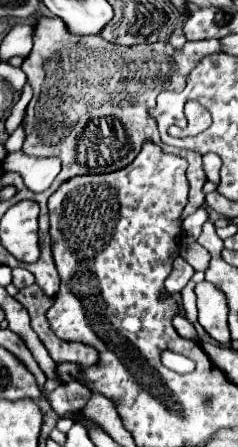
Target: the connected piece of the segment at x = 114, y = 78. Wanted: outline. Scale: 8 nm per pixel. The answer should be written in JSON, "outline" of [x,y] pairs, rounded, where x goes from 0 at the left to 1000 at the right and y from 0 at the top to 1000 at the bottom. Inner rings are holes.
{"outline":[[[160,36],[160,49],[143,54],[143,103],[92,139],[92,157],[143,206],[101,264],[101,345],[252,353],[261,380],[210,416],[227,430],[261,407],[311,394],[429,389],[538,371],[588,340],[605,313],[639,309],[685,340],[756,345],[790,358],[782,394],[798,407],[798,434],[765,474],[765,488],[782,488],[857,456],[849,416],[866,389],[849,380],[840,345],[685,320],[655,268],[630,264],[630,242],[655,237],[655,215],[681,201],[773,201],[798,157],[824,152],[857,125],[908,116],[933,116],[924,89],[908,85],[782,94],[773,116],[739,116],[706,94],[496,103],[437,85],[336,85],[286,76],[252,40]],[[244,174],[261,174],[252,188],[235,183]]]}

